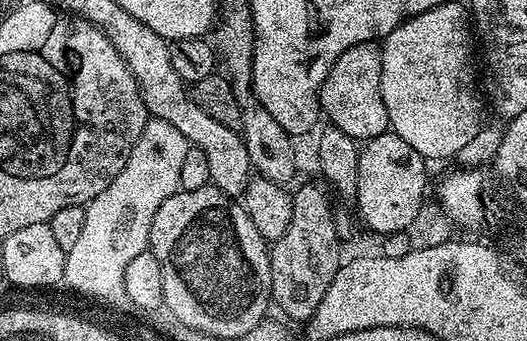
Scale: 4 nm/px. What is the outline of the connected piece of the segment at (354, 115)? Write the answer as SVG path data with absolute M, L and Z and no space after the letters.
M378 42L355 43L355 47L347 47L347 51L335 59L331 71L327 71L327 79L323 79L321 84L324 120L339 127L339 131L347 131L347 135L354 137L358 143L390 132L387 107L383 107L382 75L383 55Z

